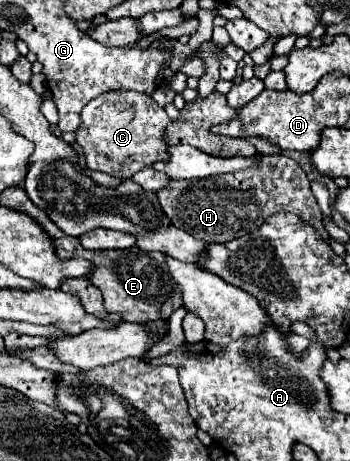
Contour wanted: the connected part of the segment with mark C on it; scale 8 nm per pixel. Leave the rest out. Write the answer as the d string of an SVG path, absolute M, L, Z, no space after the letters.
M134 90L104 92L82 108L80 120L76 144L82 148L86 156L86 168L90 170L106 172L114 178L126 180L144 166L152 166L154 162L168 158L164 130L170 118L148 94Z

